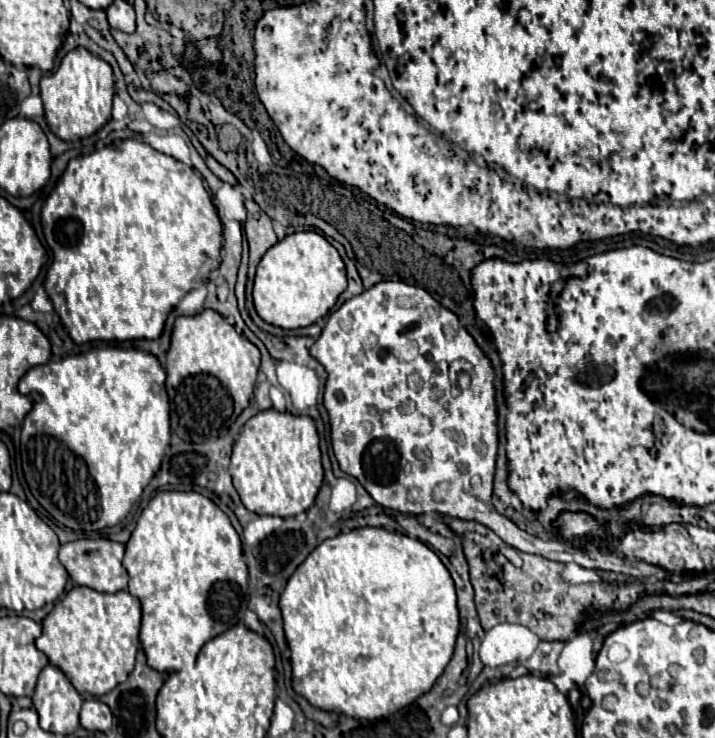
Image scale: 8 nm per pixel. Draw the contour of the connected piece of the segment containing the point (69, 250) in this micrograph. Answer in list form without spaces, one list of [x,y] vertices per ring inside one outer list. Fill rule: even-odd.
[[[124,139],[116,145],[108,145],[102,151],[76,157],[68,163],[58,187],[46,199],[42,207],[42,231],[44,239],[52,251],[52,265],[48,267],[44,289],[54,305],[54,311],[60,315],[62,325],[68,329],[72,341],[76,345],[86,341],[132,341],[132,339],[158,339],[164,331],[164,323],[168,313],[180,303],[180,299],[194,287],[198,287],[206,275],[216,267],[220,249],[222,249],[222,225],[216,215],[216,207],[212,203],[210,193],[204,187],[202,177],[188,165],[168,157],[146,143],[136,139]]]

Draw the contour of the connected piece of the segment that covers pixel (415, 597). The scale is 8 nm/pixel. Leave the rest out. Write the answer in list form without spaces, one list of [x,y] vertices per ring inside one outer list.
[[[362,527],[322,541],[288,579],[278,607],[290,647],[292,689],[312,707],[352,719],[382,719],[412,705],[444,673],[460,631],[454,581],[422,541],[382,527]]]

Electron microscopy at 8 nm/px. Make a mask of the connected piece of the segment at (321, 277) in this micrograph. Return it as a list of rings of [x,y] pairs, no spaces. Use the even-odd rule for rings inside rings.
[[[300,231],[278,241],[264,253],[254,277],[256,313],[270,325],[282,329],[300,329],[322,319],[346,289],[344,261],[340,253],[318,233]]]

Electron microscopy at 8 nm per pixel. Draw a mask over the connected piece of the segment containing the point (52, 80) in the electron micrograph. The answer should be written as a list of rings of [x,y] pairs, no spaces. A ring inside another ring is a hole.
[[[78,47],[70,51],[54,73],[48,73],[40,81],[40,97],[46,111],[48,127],[64,141],[76,141],[102,129],[110,121],[114,75],[112,67],[100,57]]]

